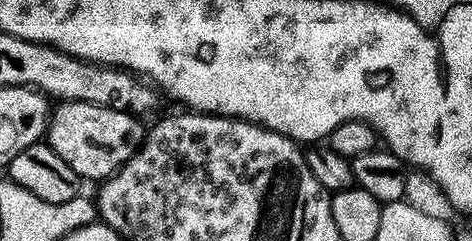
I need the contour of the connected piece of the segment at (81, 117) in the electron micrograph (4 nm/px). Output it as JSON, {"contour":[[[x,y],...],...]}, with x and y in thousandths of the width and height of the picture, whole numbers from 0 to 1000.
{"contour":[[[125,427],[112,452],[102,552],[102,593],[106,614],[176,751],[208,747],[222,755],[235,730],[248,726],[267,676],[288,643],[305,593],[303,506],[290,477],[275,477],[271,465],[239,469],[242,539],[225,539],[222,469],[216,448],[199,432],[169,427]]]}

